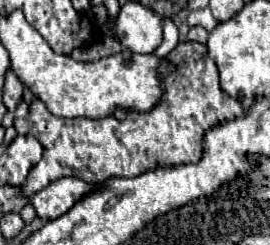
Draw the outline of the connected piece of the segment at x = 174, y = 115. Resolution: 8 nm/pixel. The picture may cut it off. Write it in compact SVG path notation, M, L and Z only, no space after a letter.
M179 43L161 59L157 73L163 91L161 101L145 113L129 109L123 121L115 119L115 115L99 119L55 117L39 99L35 99L29 111L31 135L43 145L43 159L31 169L27 183L23 185L23 193L33 195L61 177L79 177L87 183L103 183L111 177L137 177L157 167L197 163L203 157L205 133L219 123L245 115L241 101L219 89L217 65L203 43Z

